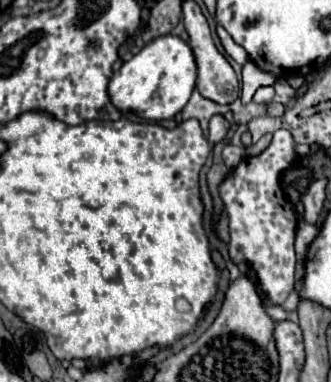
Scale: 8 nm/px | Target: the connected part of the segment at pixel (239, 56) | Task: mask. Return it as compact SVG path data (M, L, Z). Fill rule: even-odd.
M218 25L218 37L220 37L220 41L222 41L222 45L224 45L224 49L226 49L226 53L236 61L236 63L240 63L240 65L244 65L246 61L248 61L248 53L230 37L230 33L222 27L222 25Z

